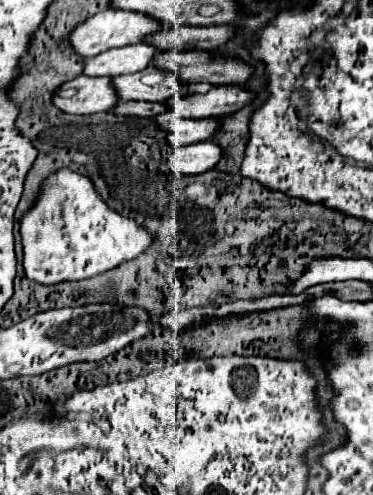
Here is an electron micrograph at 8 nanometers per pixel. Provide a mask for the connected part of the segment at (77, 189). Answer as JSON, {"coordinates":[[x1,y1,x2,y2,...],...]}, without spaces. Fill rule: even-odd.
{"coordinates":[[61,168,43,180,33,206,21,218,21,238,25,276,39,284,99,276,137,258,155,242,147,228,109,208,89,176,71,168]]}

